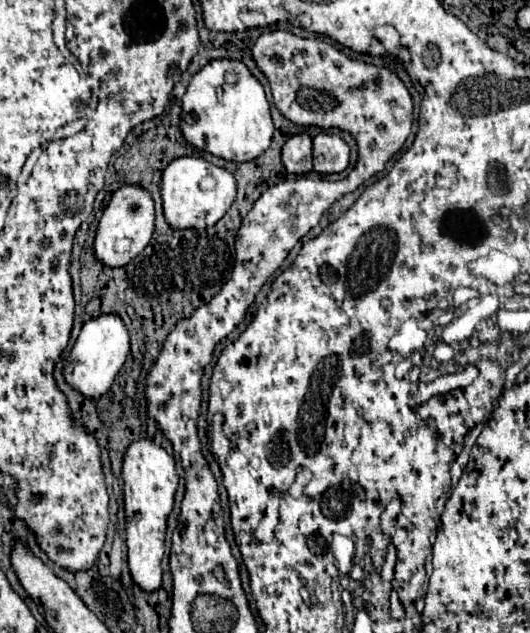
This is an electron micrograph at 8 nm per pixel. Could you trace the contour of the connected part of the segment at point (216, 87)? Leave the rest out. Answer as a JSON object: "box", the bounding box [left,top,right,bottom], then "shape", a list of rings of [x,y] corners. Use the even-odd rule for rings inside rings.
{"box":[181,60,273,162],"shape":[[[211,60],[193,78],[181,98],[181,132],[189,144],[213,156],[245,162],[263,154],[273,136],[269,102],[261,82],[241,60]]]}

